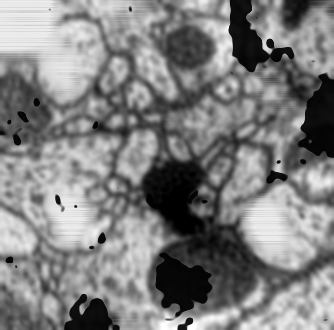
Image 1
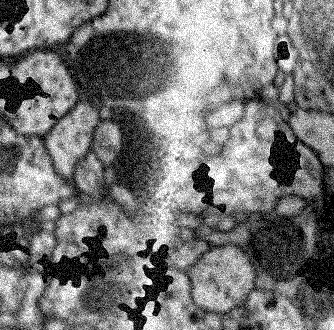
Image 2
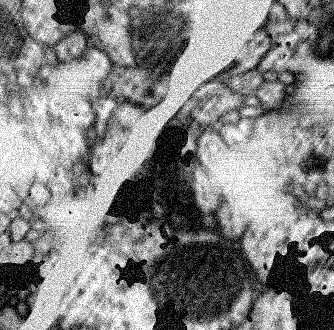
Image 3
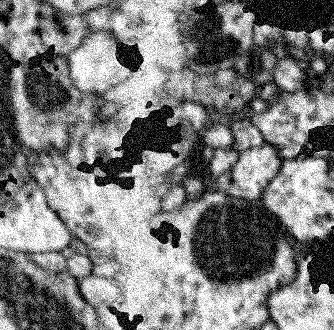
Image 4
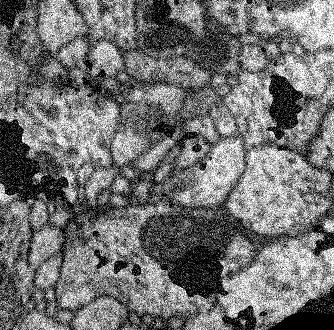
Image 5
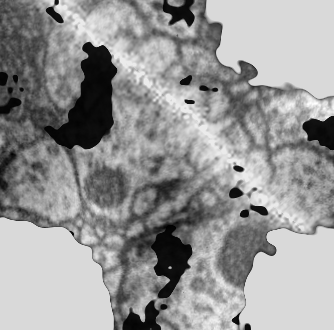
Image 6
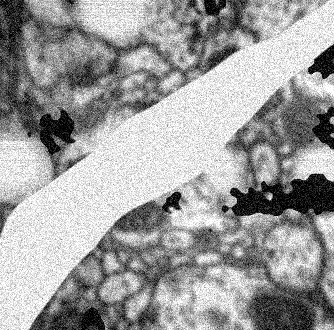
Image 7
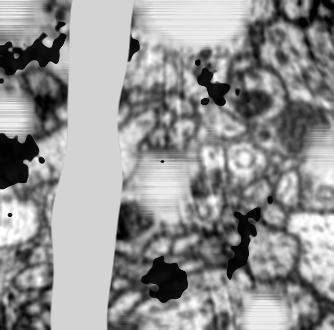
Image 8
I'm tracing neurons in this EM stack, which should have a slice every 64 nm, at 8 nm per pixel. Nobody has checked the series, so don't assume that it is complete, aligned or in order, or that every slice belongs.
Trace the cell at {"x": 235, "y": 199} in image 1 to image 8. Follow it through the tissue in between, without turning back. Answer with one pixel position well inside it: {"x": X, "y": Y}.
{"x": 270, "y": 254}

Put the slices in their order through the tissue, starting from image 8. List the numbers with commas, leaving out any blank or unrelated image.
8, 7, 6, 5, 4, 3, 2, 1

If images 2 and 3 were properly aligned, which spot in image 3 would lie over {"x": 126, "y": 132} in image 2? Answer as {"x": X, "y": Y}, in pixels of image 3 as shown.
{"x": 193, "y": 206}

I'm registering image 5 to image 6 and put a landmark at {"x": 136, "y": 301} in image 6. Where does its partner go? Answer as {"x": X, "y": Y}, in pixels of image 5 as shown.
{"x": 76, "y": 282}

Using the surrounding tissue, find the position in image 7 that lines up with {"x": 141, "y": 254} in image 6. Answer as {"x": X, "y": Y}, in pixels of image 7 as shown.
{"x": 165, "y": 279}

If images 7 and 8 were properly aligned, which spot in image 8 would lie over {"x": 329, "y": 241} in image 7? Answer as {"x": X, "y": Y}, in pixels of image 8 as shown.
{"x": 307, "y": 234}

